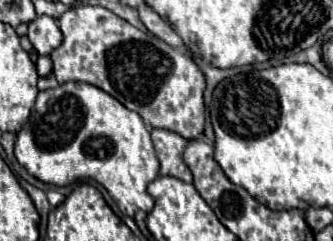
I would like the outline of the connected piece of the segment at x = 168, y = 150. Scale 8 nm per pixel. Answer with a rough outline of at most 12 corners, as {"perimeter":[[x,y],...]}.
{"perimeter":[[153,128],[151,138],[161,174],[191,182],[183,162],[189,140]]}

